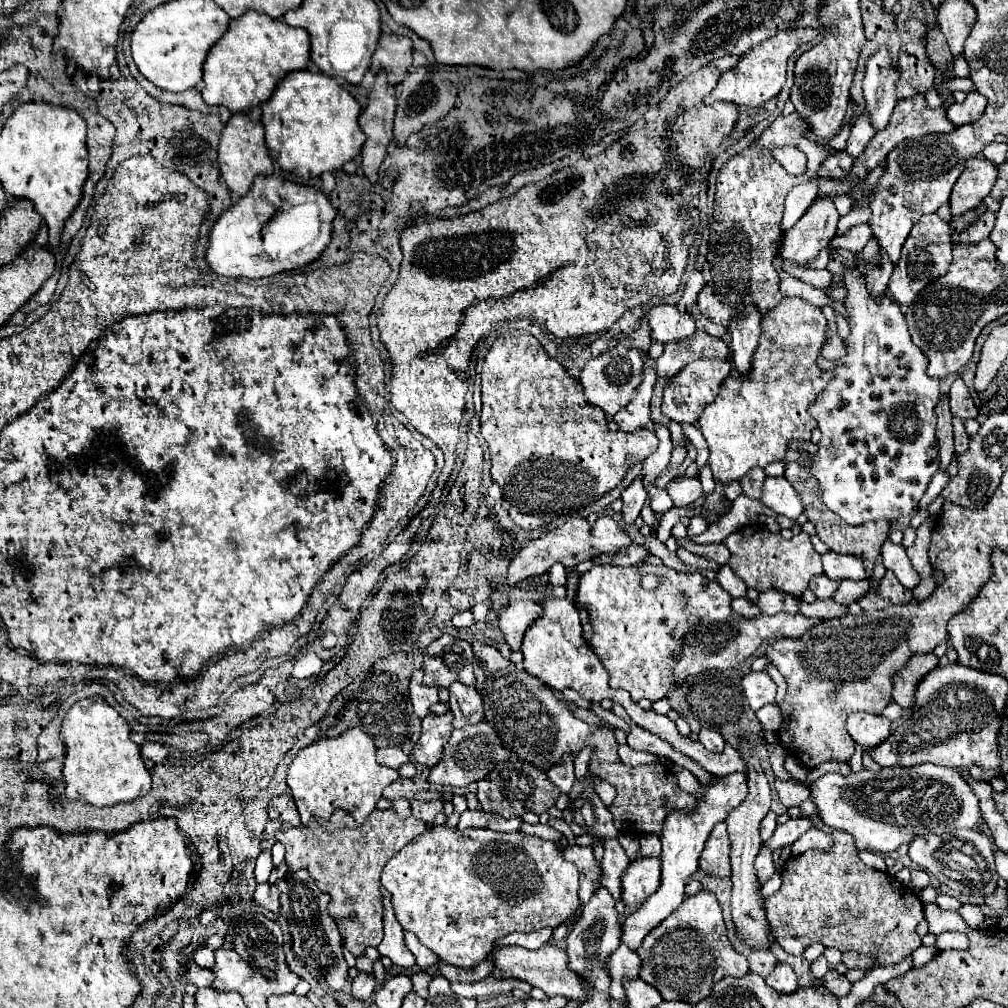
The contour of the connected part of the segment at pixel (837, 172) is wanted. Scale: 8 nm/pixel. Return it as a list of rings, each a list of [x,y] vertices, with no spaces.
[[[835,152],[819,168],[819,178],[845,178],[851,166],[853,166],[853,158],[847,152]]]

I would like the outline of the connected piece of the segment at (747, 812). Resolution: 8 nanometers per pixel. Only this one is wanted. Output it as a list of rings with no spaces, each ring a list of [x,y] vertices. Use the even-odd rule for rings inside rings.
[[[741,742],[739,752],[749,768],[749,794],[747,798],[725,818],[727,830],[729,830],[729,838],[731,838],[731,882],[733,882],[733,890],[731,890],[731,918],[735,924],[735,932],[737,938],[741,938],[747,946],[751,946],[753,950],[763,950],[771,946],[771,940],[767,938],[771,934],[771,924],[767,918],[767,912],[763,908],[763,896],[761,896],[761,884],[759,878],[755,874],[755,856],[759,854],[761,848],[761,836],[759,836],[759,824],[765,818],[765,814],[769,812],[771,806],[771,788],[767,782],[767,776],[761,770],[759,760],[751,754],[747,742]]]

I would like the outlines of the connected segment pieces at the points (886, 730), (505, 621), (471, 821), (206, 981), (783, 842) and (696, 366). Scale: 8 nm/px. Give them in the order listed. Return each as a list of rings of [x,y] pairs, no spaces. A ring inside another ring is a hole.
[[[855,712],[847,718],[847,732],[863,748],[863,752],[871,752],[879,746],[879,742],[887,740],[891,734],[891,722],[879,714]]]
[[[523,600],[511,602],[509,608],[503,610],[499,616],[499,628],[505,636],[505,642],[513,650],[519,650],[525,630],[541,616],[543,616],[543,608],[539,602],[523,602]]]
[[[465,810],[459,816],[459,824],[457,830],[465,830],[465,828],[489,828],[495,832],[515,832],[519,830],[523,824],[521,818],[499,818],[499,814],[491,814],[485,810]]]
[[[191,964],[191,966],[187,968],[185,978],[187,978],[187,982],[195,984],[197,988],[209,988],[211,982],[215,980],[213,974],[211,974],[211,970],[203,970],[203,968],[197,966],[197,964]]]
[[[791,818],[789,822],[779,824],[777,830],[773,832],[773,836],[771,836],[763,846],[767,846],[769,850],[777,850],[777,848],[789,846],[789,844],[793,844],[795,840],[799,840],[809,828],[813,828],[811,818],[797,818],[797,820]]]
[[[695,360],[691,364],[687,364],[679,374],[675,374],[675,378],[671,378],[665,386],[665,394],[663,394],[663,404],[661,410],[663,414],[673,420],[673,422],[687,422],[687,424],[695,424],[703,412],[703,408],[707,404],[711,404],[715,400],[715,394],[719,394],[719,386],[723,384],[723,378],[727,378],[727,374],[733,370],[733,360]]]

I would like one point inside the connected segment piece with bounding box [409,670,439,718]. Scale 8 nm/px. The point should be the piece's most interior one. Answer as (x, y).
(423, 697)

